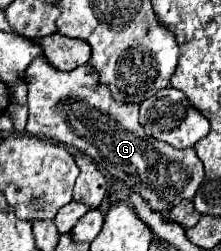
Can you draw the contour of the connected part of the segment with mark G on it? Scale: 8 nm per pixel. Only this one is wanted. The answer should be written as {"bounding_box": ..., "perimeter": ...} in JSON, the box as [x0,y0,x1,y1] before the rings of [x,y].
{"bounding_box":[27,56,203,214],"perimeter":[[[37,56],[29,68],[27,68],[27,104],[29,104],[29,120],[27,128],[29,134],[33,136],[49,136],[55,142],[63,142],[67,146],[73,146],[75,150],[87,154],[93,158],[101,170],[109,172],[113,178],[119,178],[125,182],[127,188],[137,192],[153,212],[165,212],[169,214],[173,206],[179,204],[179,200],[191,200],[203,182],[203,164],[197,158],[193,148],[177,150],[171,144],[153,140],[147,136],[139,124],[139,108],[137,104],[125,104],[125,102],[115,102],[109,96],[109,88],[103,88],[97,84],[97,76],[89,72],[89,66],[79,66],[71,72],[61,72],[55,70],[45,56]]]}

